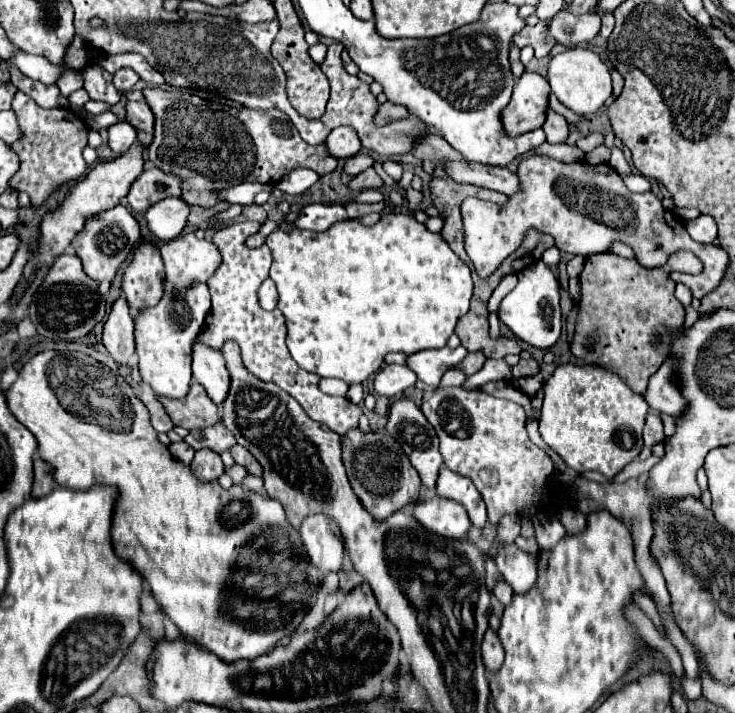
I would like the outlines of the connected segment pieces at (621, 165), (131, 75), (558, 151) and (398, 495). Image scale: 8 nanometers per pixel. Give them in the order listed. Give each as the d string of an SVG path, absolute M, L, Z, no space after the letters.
M615 147L615 151L611 151L611 161L609 161L609 165L613 165L613 167L619 171L619 175L621 175L621 177L631 173L631 167L627 165L627 161L625 161L623 153L619 151L619 147Z
M125 67L125 69L119 69L115 75L113 75L113 83L115 83L115 87L119 89L119 91L129 91L129 89L133 89L133 85L139 81L139 75L133 71L133 69L129 69L129 67Z
M555 144L555 158L564 163L571 163L582 160L585 156L576 145Z
M361 429L347 431L341 437L343 447L343 465L347 471L347 479L363 503L363 507L379 521L387 519L391 513L403 509L419 497L419 475L409 463L409 457L403 453L401 445L387 433L363 433Z

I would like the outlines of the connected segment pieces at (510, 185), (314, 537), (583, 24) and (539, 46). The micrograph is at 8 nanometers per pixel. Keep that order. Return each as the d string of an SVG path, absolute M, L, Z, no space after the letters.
M469 161L449 163L449 167L445 167L445 169L455 181L473 183L473 185L493 189L493 191L499 191L505 195L515 195L517 191L521 191L521 181L517 179L517 173L509 171L509 169L489 167L489 165L481 165L481 163L469 163Z
M309 515L299 527L311 563L321 573L339 571L343 565L345 543L339 525L325 515Z
M567 11L557 13L549 25L547 35L563 47L577 47L581 43L591 41L601 27L601 17L595 13L585 13L579 17L569 17Z
M545 21L537 23L535 27L523 27L523 29L519 31L519 35L513 37L513 43L515 43L517 47L527 47L527 45L531 45L531 47L535 49L535 57L537 57L537 59L547 57L547 53L549 53L551 47L553 47L553 43L549 43L549 41L545 39Z

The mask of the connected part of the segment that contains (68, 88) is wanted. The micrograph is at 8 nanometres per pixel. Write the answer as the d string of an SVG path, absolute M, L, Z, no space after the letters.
M67 69L65 73L63 73L63 77L57 81L57 87L61 89L61 95L63 97L67 97L69 93L73 93L73 91L77 91L77 89L81 89L83 87L83 77L79 75L79 71L75 71L75 69Z

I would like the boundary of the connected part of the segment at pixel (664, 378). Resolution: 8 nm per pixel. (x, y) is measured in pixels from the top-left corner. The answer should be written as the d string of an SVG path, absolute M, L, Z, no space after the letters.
M665 363L651 379L645 393L645 401L657 413L671 415L679 419L685 413L685 397L677 391L677 371L673 371L677 363Z

